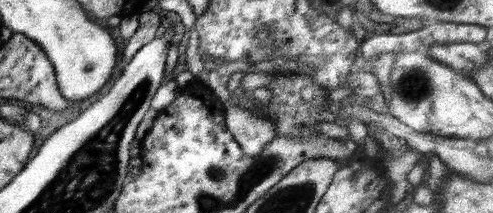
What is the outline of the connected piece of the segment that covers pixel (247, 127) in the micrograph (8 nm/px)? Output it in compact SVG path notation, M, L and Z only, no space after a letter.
M225 101L226 128L234 136L234 140L249 158L259 155L263 147L275 135L275 123L267 117L256 116L245 108Z

